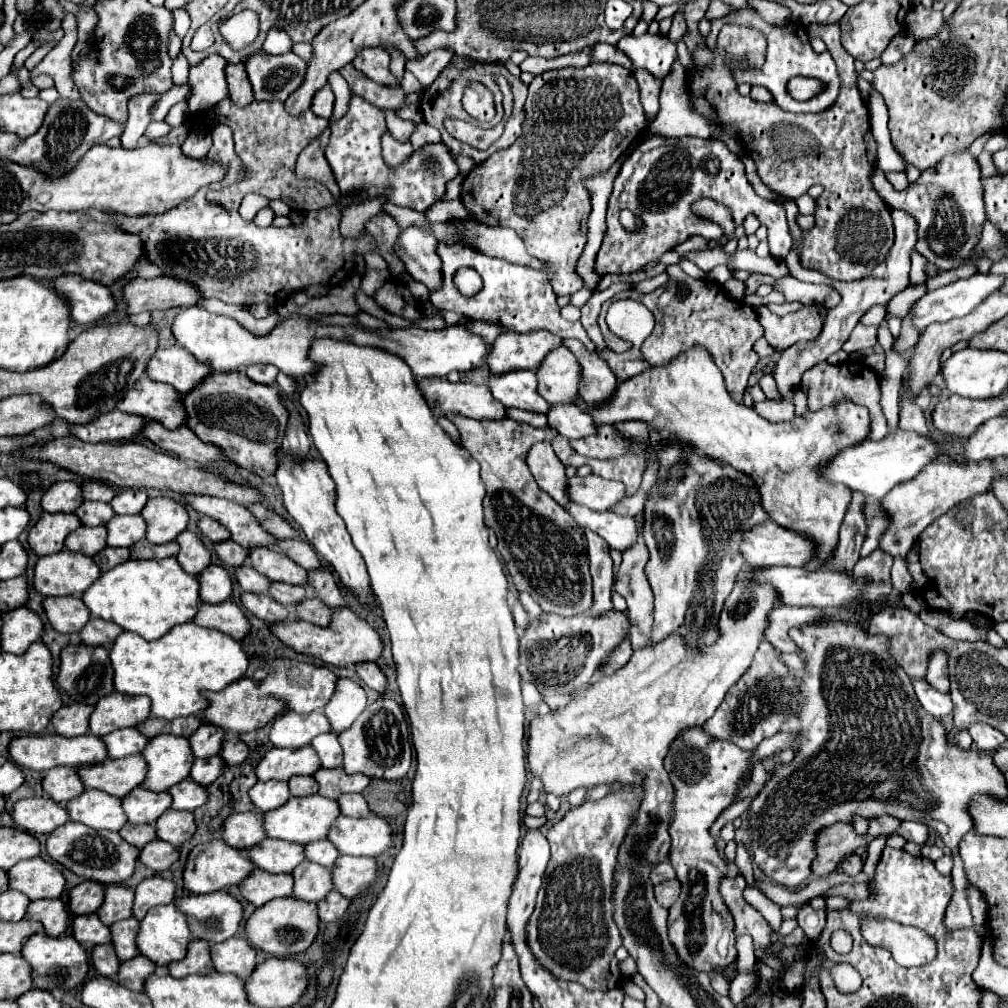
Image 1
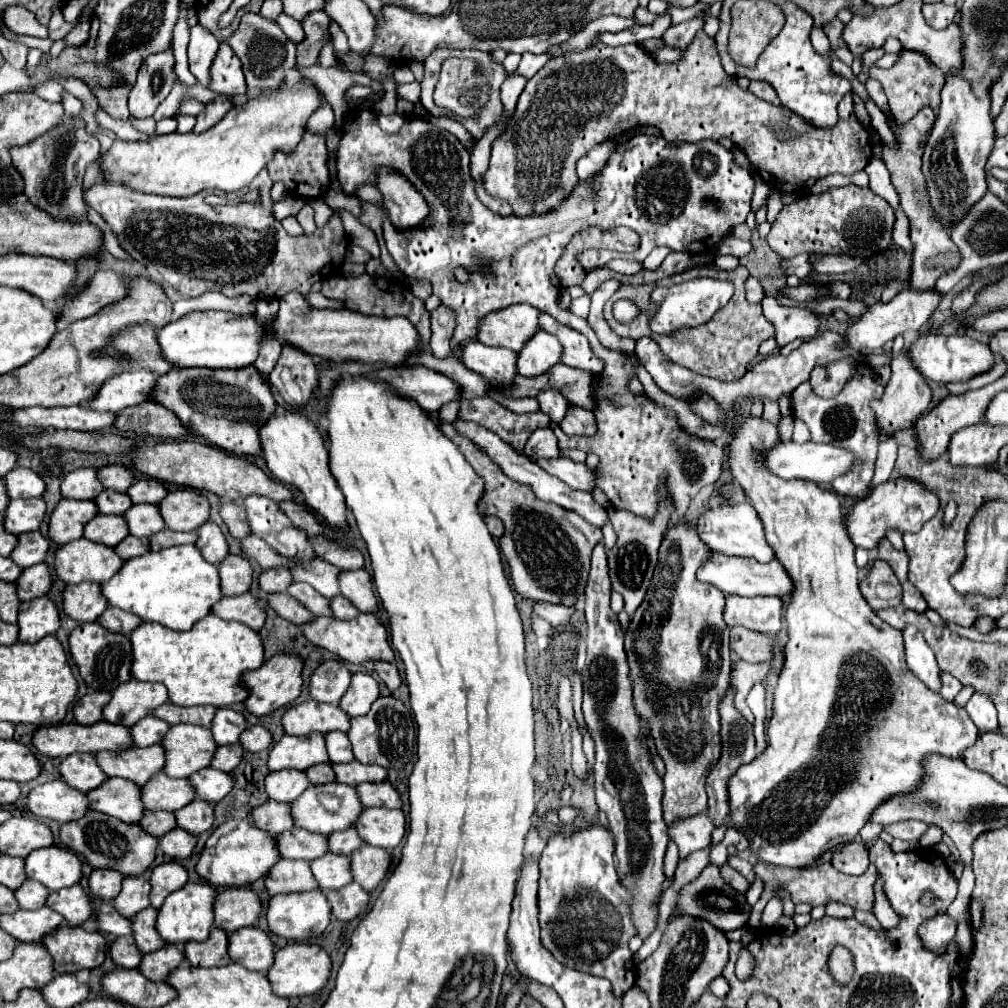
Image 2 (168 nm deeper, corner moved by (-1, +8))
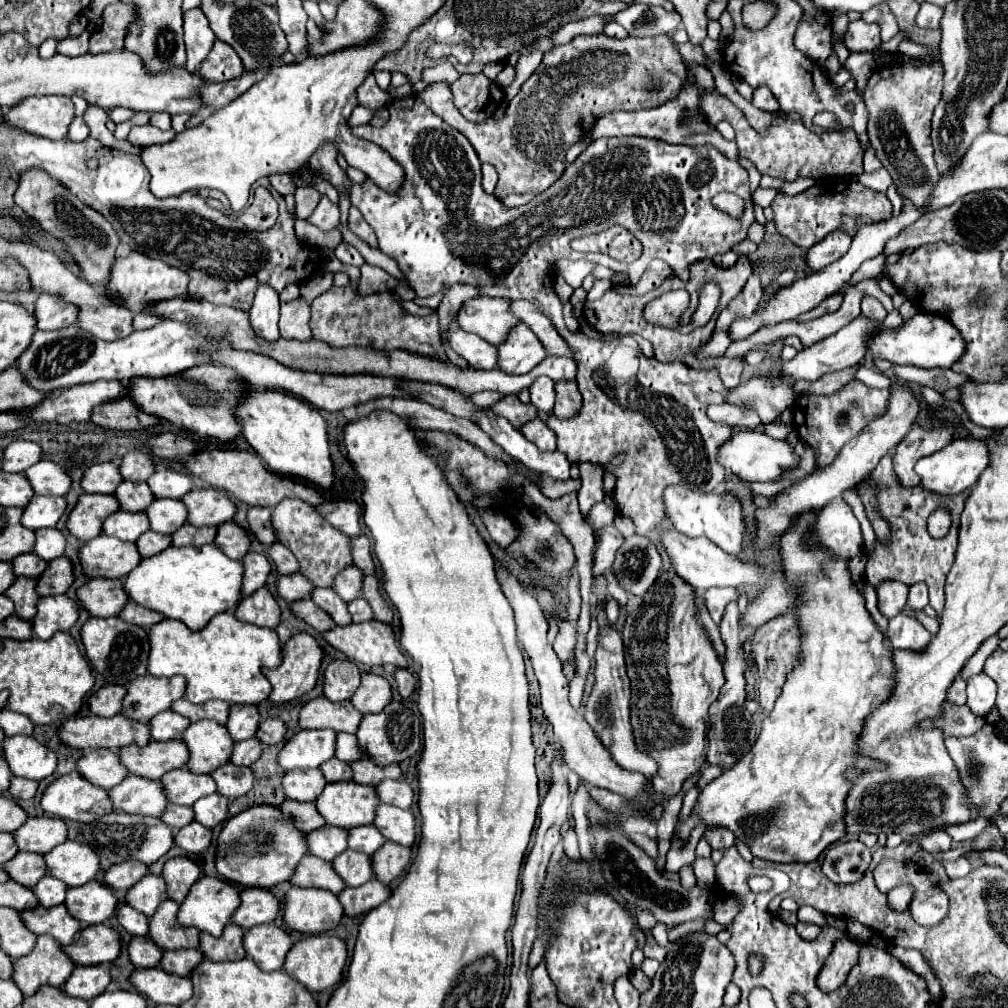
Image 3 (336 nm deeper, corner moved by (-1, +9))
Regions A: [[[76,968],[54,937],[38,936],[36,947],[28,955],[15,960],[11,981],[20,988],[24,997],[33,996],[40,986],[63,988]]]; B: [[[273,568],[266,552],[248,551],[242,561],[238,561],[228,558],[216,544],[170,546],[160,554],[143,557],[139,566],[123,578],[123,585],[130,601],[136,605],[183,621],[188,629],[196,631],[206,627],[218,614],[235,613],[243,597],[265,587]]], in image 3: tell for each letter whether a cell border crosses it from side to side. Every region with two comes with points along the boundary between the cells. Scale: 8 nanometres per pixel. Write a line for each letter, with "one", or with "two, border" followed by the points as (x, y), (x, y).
A: one
B: two, border (242, 561), (244, 571), (241, 592), (243, 596)

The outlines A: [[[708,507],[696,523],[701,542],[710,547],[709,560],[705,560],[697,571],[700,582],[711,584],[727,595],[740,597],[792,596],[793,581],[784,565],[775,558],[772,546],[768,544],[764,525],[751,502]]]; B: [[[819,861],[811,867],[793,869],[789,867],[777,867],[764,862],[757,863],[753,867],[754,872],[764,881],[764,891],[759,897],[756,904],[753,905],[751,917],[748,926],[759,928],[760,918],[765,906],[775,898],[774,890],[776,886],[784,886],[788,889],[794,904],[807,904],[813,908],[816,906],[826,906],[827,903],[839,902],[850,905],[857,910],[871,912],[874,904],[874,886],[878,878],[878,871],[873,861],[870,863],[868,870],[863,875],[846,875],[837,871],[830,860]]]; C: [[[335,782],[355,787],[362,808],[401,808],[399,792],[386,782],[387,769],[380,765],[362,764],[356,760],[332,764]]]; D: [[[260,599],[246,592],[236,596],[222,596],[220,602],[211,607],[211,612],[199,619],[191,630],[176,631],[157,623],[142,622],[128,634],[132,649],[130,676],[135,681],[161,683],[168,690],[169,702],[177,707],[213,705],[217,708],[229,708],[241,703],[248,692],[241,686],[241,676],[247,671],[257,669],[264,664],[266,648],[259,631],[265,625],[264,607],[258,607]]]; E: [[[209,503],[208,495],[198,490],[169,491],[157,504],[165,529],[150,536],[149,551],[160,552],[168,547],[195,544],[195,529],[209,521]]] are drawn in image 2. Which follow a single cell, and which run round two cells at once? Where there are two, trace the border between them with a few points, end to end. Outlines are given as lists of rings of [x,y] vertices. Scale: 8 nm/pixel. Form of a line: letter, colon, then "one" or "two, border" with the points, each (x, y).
A: two, border (711, 550), (728, 555), (751, 557), (762, 562), (774, 559)
B: one
C: two, border (384, 780), (377, 782), (362, 781), (355, 787)
D: two, border (211, 613), (227, 620), (237, 620), (258, 632)
E: two, border (165, 529), (180, 531), (194, 531)

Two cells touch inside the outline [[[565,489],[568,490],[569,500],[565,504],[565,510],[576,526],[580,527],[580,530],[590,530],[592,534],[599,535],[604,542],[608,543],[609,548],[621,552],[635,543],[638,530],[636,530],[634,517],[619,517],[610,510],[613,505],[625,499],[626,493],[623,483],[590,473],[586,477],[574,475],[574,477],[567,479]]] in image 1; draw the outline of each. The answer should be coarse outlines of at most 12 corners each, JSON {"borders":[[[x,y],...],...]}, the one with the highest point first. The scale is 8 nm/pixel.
{"borders":[[[574,475],[568,500],[593,511],[609,511],[625,499],[618,480]],[[570,501],[565,510],[580,530],[623,552],[638,536],[634,517],[593,511]]]}

